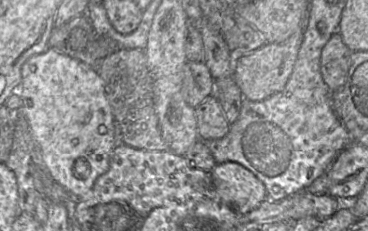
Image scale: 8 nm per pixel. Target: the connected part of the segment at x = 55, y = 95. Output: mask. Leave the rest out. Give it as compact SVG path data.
M47 47L43 53L31 56L21 67L21 94L24 116L32 136L40 147L42 159L52 178L77 200L88 195L97 178L106 173L115 148L111 106L98 74L98 67L91 67Z

